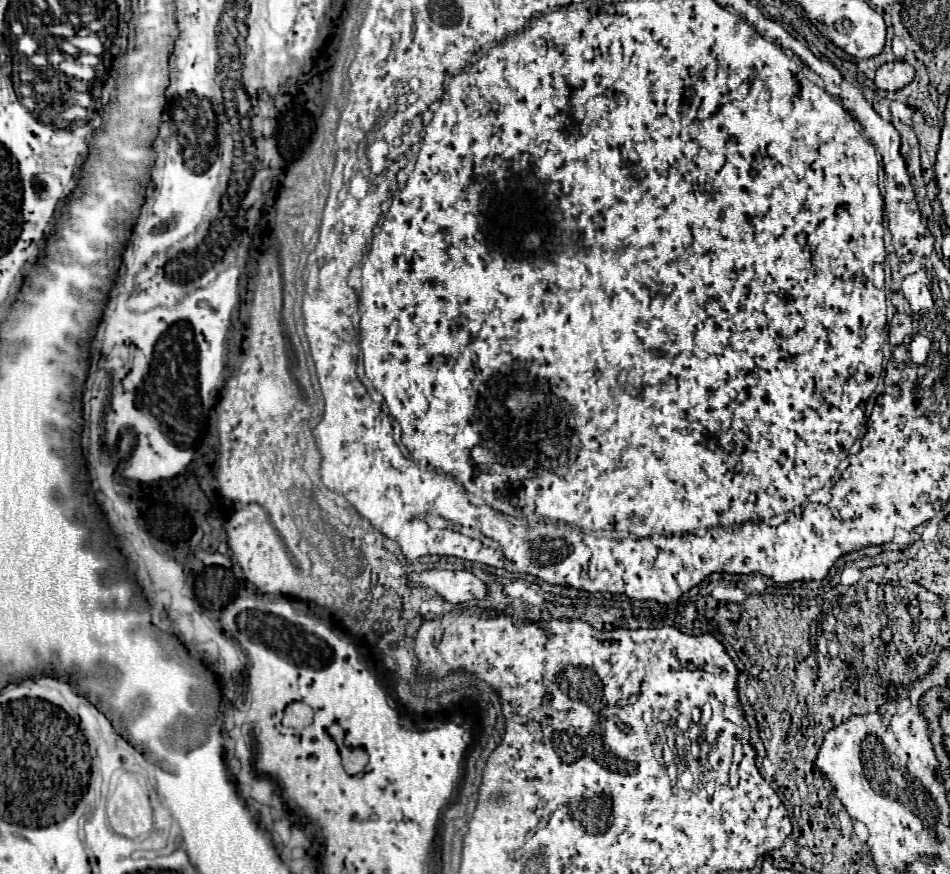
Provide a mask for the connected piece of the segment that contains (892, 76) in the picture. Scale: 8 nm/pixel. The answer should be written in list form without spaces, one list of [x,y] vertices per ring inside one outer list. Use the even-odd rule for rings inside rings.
[[[896,60],[896,62],[886,62],[876,70],[874,84],[880,90],[894,92],[894,90],[904,88],[912,78],[914,78],[914,68],[904,60]]]

